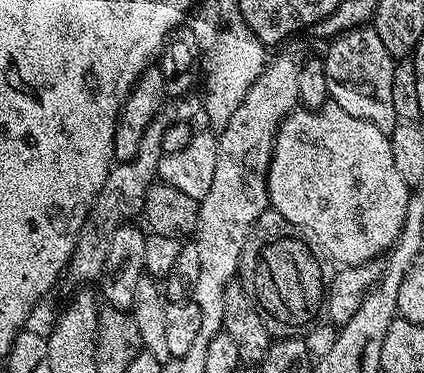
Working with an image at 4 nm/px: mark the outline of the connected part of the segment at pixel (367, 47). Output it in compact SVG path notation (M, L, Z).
M365 25L336 36L327 47L328 55L323 56L323 61L329 100L346 109L350 117L370 121L370 125L378 125L378 129L386 133L393 131L398 120L394 113L394 96L390 85L394 81L396 63L386 45L382 45L378 33Z

